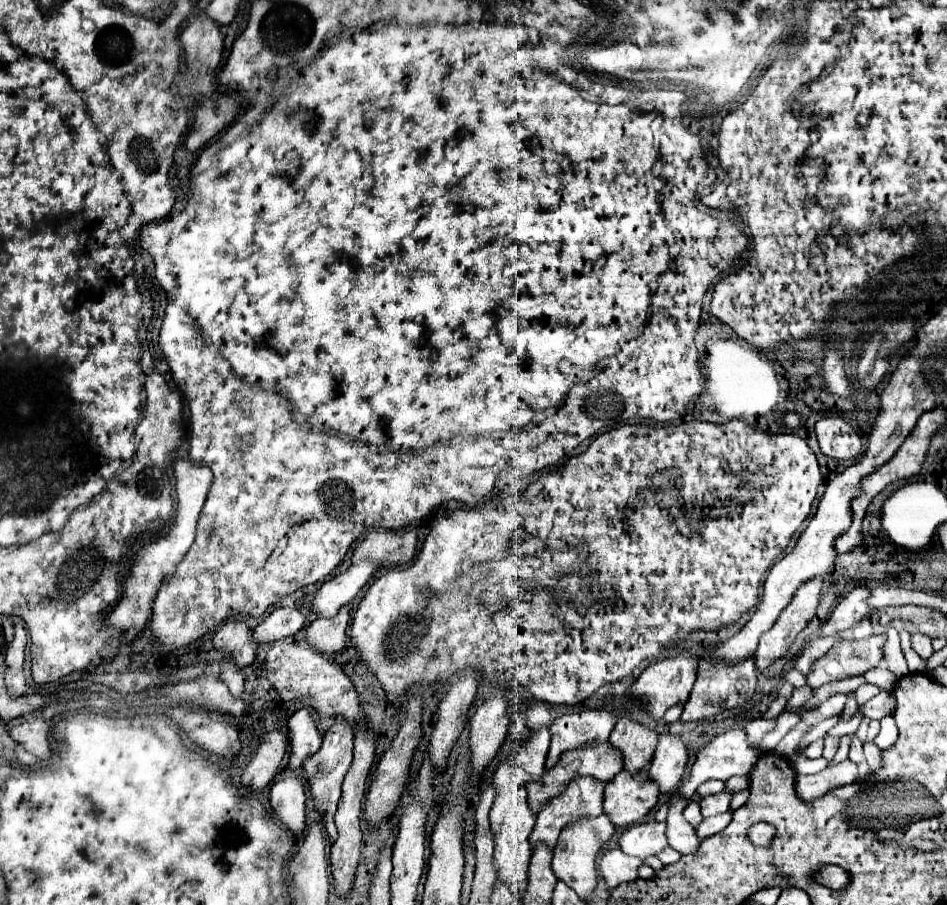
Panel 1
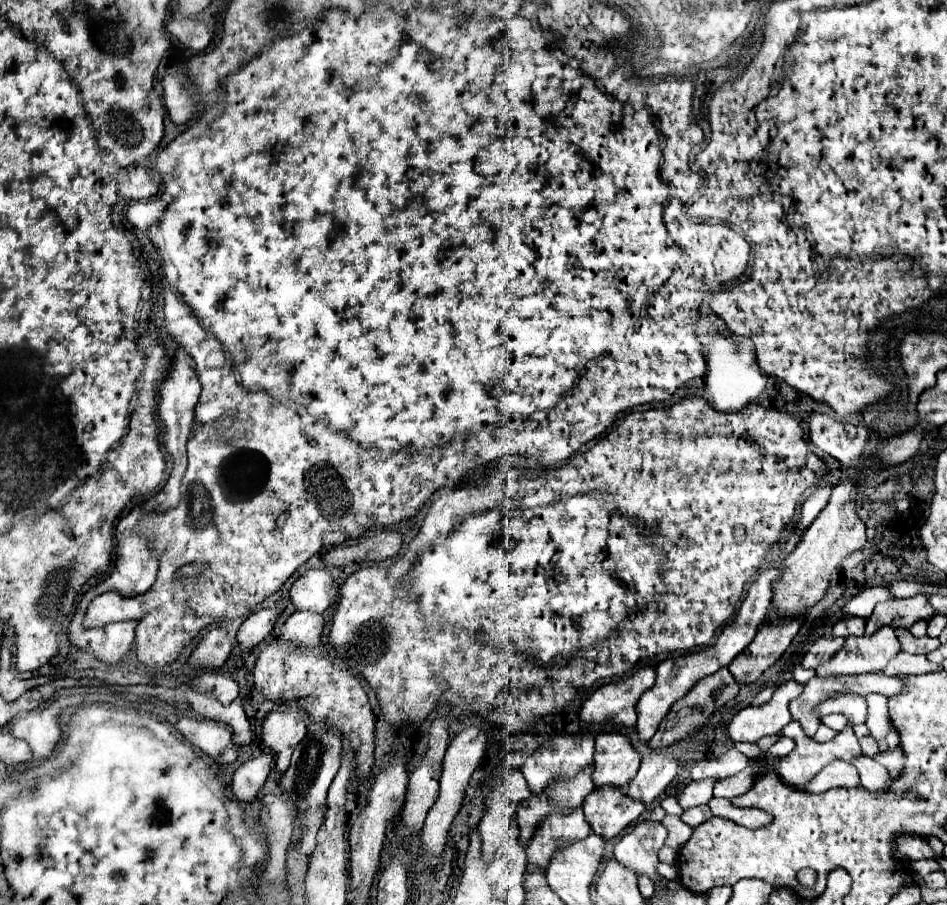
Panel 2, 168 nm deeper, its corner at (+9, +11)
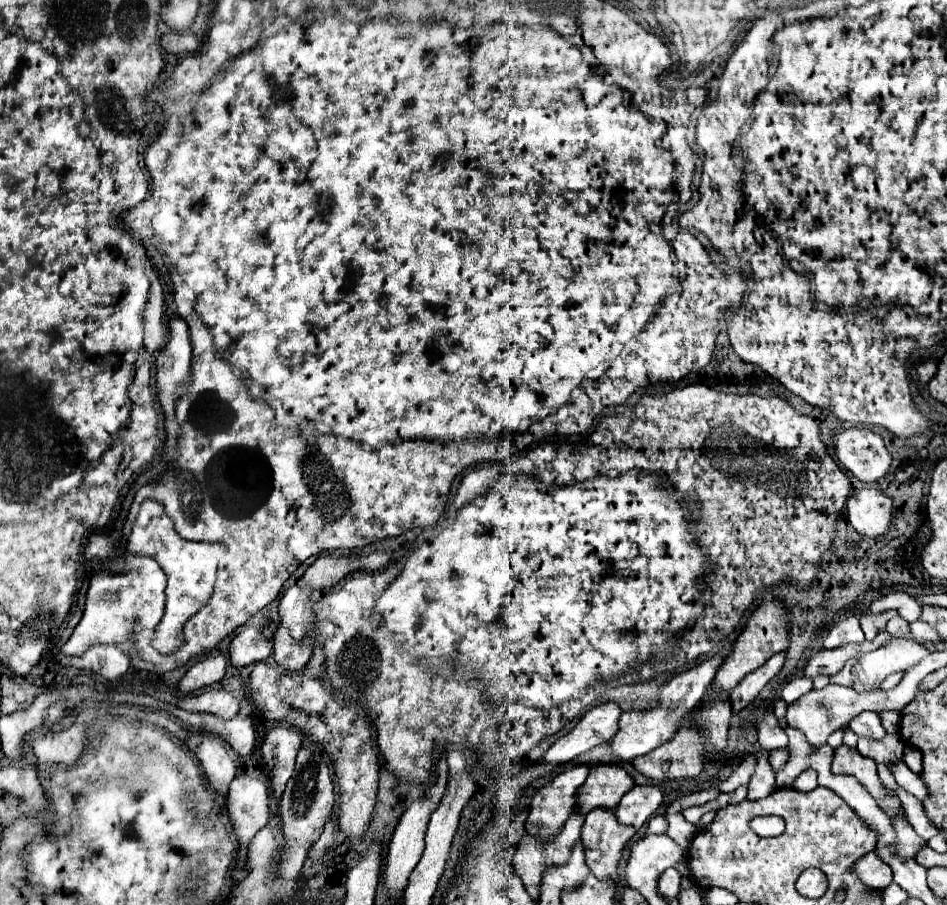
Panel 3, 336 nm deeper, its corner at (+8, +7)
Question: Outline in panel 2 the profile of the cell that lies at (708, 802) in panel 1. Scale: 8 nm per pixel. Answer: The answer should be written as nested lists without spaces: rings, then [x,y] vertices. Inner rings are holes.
[[[707,778],[707,780],[701,780],[701,782],[687,784],[687,788],[683,790],[683,794],[679,794],[681,808],[687,810],[687,808],[693,808],[693,806],[709,804],[709,800],[713,798],[715,784],[717,784],[715,778]]]

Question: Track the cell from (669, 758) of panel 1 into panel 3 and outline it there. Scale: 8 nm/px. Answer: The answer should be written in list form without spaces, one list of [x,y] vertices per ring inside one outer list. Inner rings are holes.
[[[638,786],[632,788],[628,794],[624,794],[614,814],[622,826],[632,826],[638,830],[652,818],[652,814],[658,810],[660,804],[662,804],[660,786]]]

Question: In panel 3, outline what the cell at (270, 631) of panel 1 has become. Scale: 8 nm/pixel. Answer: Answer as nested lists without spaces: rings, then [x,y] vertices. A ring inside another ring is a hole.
[[[246,626],[230,642],[230,664],[236,668],[262,662],[272,654],[272,642],[262,636],[260,628]]]

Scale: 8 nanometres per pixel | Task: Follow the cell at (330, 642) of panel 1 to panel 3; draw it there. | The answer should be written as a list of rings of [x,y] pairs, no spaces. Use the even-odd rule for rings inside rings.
[[[278,628],[274,634],[274,660],[284,670],[300,670],[312,656],[312,644],[298,642],[286,632],[286,628]]]

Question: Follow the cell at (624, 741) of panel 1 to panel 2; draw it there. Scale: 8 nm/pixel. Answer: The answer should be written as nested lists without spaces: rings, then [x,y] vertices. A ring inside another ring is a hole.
[[[621,732],[595,734],[595,786],[625,786],[637,774],[641,756]]]

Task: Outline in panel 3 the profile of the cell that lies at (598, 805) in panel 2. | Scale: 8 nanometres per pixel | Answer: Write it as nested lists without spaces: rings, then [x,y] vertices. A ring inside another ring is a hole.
[[[598,808],[586,816],[582,828],[584,856],[598,880],[618,884],[618,862],[622,860],[626,842],[630,842],[634,834],[634,828],[622,828],[610,810]]]

